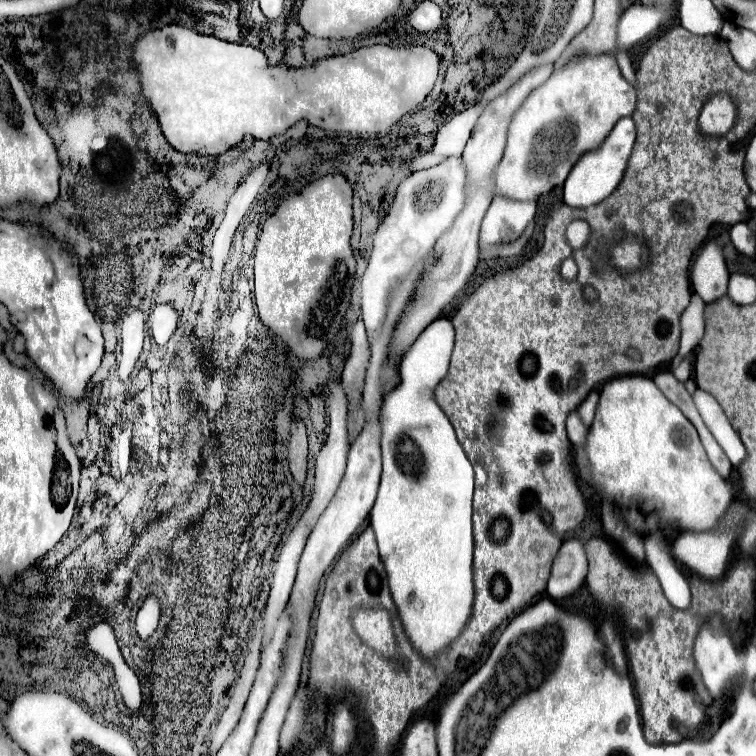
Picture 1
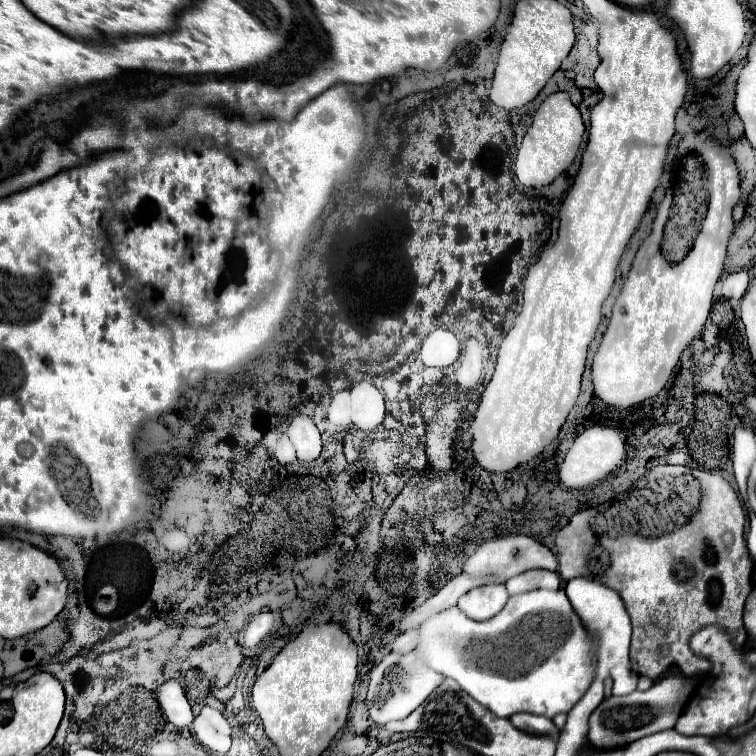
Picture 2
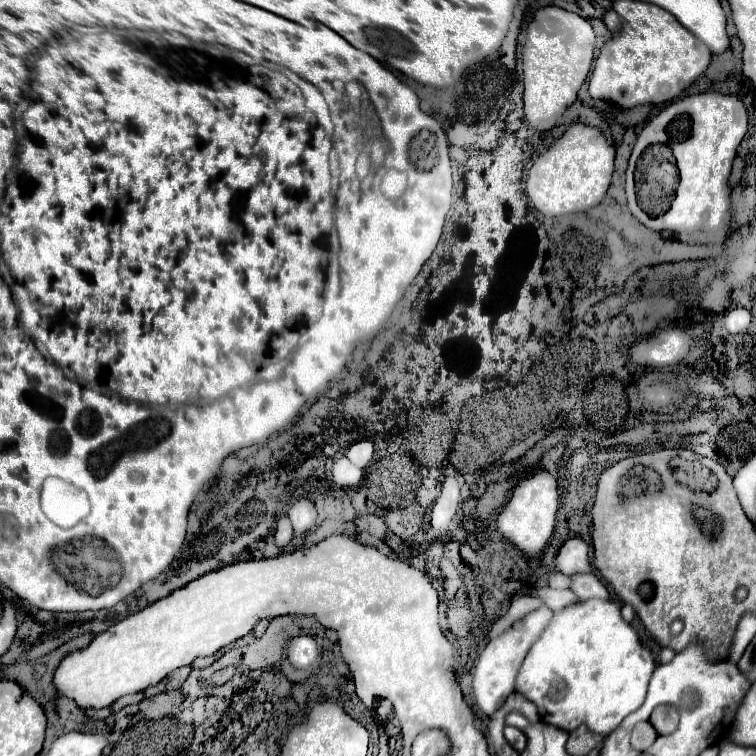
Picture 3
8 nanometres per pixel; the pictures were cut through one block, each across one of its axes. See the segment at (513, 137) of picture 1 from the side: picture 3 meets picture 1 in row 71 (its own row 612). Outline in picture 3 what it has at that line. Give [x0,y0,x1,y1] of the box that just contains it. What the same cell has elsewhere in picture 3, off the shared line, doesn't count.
[518,600,656,736]

